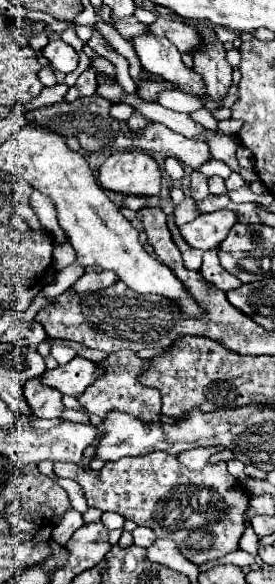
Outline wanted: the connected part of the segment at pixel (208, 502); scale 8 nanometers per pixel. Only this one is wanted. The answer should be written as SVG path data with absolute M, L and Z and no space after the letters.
M154 451L144 457L122 457L110 461L100 471L86 471L74 463L56 463L54 473L58 477L74 479L82 487L88 507L120 513L124 519L152 529L156 537L172 539L178 551L196 565L236 551L244 533L248 493L240 481L228 473L226 463L190 471L180 465L176 457Z

